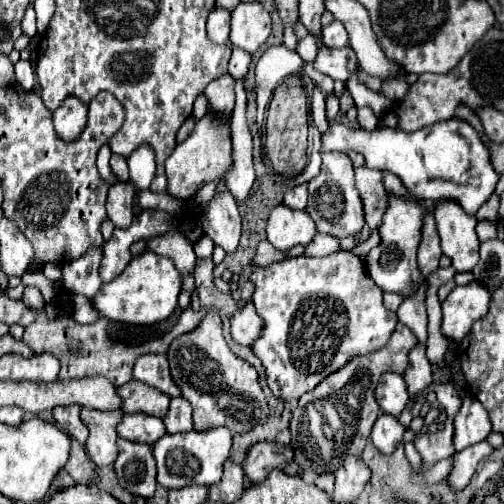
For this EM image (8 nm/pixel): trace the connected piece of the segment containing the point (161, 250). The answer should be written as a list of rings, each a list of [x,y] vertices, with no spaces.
[[[166,232],[166,234],[160,234],[160,236],[152,236],[152,238],[148,238],[146,246],[148,246],[148,250],[152,250],[160,256],[172,258],[176,268],[182,274],[194,274],[198,258],[192,250],[192,244],[184,238],[184,234]]]

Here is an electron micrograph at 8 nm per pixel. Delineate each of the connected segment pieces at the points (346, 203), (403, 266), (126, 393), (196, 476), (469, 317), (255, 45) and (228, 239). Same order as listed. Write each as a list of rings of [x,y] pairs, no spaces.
[[[342,152],[322,154],[322,170],[308,182],[308,206],[306,212],[316,224],[318,232],[332,234],[336,238],[360,236],[364,226],[364,204],[354,184],[354,166]]]
[[[388,196],[390,204],[384,214],[384,222],[380,226],[382,242],[368,252],[368,272],[370,278],[376,282],[378,288],[384,292],[396,292],[404,298],[410,298],[418,292],[418,288],[424,284],[424,278],[420,276],[416,252],[422,238],[422,222],[424,222],[424,208],[418,200],[404,200],[396,196]]]
[[[130,380],[128,384],[120,386],[118,396],[122,398],[122,412],[128,412],[128,414],[144,412],[150,416],[164,418],[170,404],[170,398],[166,394],[138,380]]]
[[[210,428],[208,432],[182,432],[164,434],[154,446],[152,454],[158,466],[158,482],[164,488],[184,488],[190,484],[216,484],[222,478],[222,464],[230,456],[232,438],[228,428]]]
[[[478,282],[456,286],[442,302],[442,334],[452,342],[460,342],[472,324],[488,312],[490,296],[490,290]]]
[[[240,2],[232,12],[230,44],[254,54],[272,32],[272,18],[260,2]]]
[[[218,192],[202,212],[202,228],[228,254],[238,248],[242,218],[232,192]]]

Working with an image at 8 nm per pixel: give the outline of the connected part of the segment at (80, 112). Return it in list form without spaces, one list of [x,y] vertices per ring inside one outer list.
[[[66,98],[54,112],[54,128],[64,142],[76,140],[88,120],[88,106],[76,98]]]

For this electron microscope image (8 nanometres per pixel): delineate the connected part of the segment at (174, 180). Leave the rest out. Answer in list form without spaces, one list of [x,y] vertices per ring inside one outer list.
[[[204,116],[196,122],[196,128],[190,136],[174,148],[174,152],[166,160],[166,178],[168,178],[168,194],[176,198],[192,198],[198,188],[220,178],[232,166],[232,142],[230,142],[230,124],[218,120],[216,116]]]

